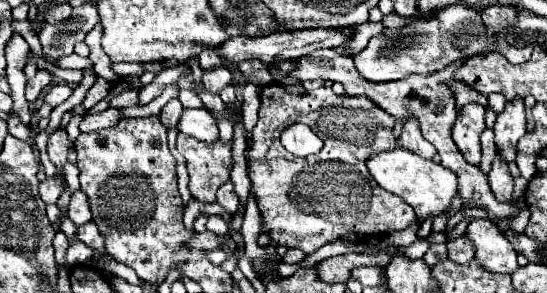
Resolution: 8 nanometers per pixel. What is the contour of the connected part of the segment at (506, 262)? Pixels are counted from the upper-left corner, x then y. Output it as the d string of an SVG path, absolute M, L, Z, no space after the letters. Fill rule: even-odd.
M488 219L470 221L466 237L476 245L476 259L492 273L514 273L516 251L502 231Z

